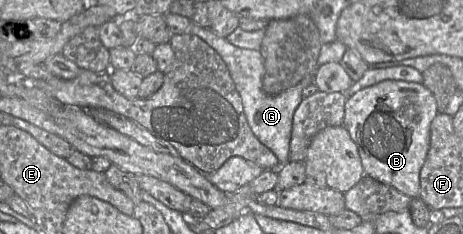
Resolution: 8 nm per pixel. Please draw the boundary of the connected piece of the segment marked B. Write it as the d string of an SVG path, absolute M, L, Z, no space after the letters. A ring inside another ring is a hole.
M383 80L347 98L343 126L357 145L366 175L417 198L420 171L430 147L430 127L437 114L436 99L423 84Z

